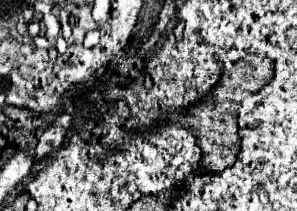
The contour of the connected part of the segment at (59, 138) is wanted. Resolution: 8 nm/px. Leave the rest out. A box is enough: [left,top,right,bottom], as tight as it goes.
[34,114,72,162]

